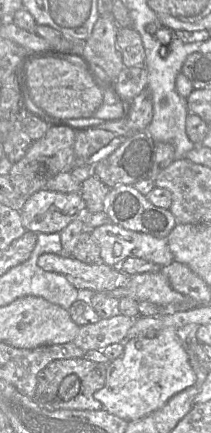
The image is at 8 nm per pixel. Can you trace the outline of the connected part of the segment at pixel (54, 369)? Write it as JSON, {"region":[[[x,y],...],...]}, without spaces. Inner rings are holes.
{"region":[[[85,357],[54,360],[38,373],[34,400],[48,410],[100,410],[103,405],[95,399],[94,393],[104,387],[107,372],[107,363]]]}

